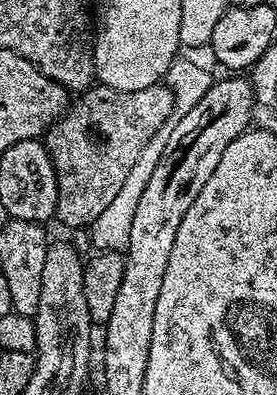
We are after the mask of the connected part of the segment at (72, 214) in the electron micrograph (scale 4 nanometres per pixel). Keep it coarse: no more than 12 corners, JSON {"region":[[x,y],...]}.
{"region":[[98,84],[45,133],[57,223],[86,230],[175,115]]}

